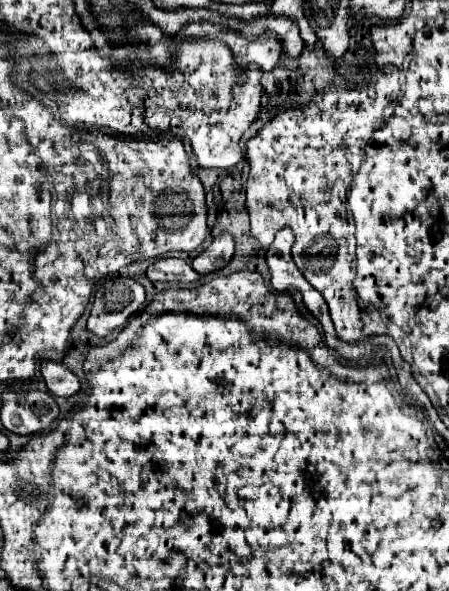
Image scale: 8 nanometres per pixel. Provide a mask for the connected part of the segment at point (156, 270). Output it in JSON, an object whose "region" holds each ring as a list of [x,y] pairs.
{"region":[[[162,257],[156,260],[153,266],[149,266],[146,275],[152,282],[197,282],[199,274],[181,258]]]}

